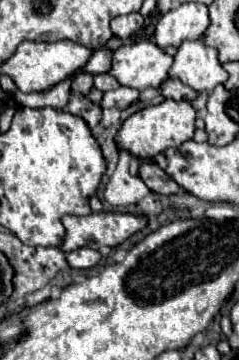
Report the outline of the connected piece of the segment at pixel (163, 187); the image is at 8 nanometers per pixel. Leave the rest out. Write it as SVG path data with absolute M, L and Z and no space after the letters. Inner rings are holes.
M145 161L139 167L139 177L143 179L143 183L149 187L149 191L153 193L161 193L161 195L171 195L179 191L179 185L167 177L167 173L163 169L159 169L155 163Z

